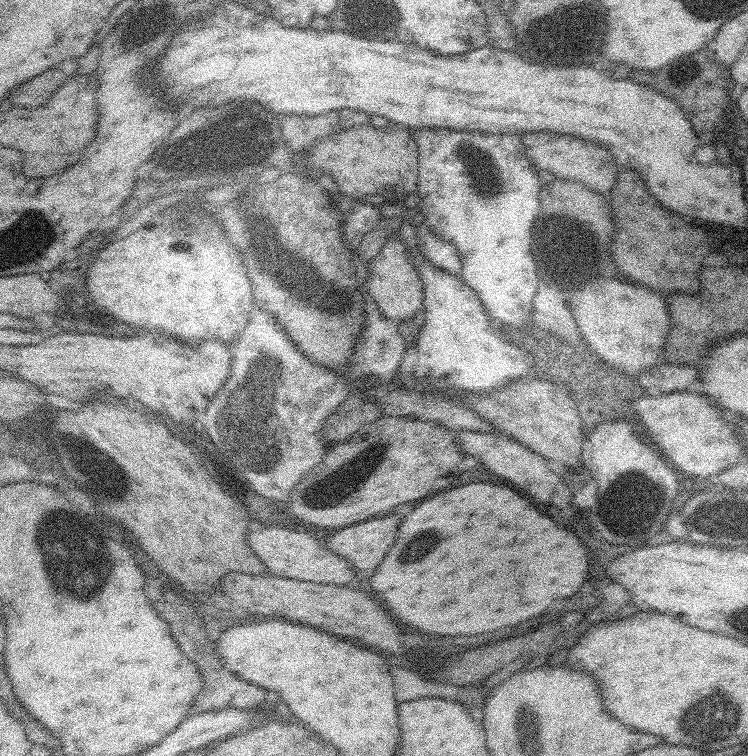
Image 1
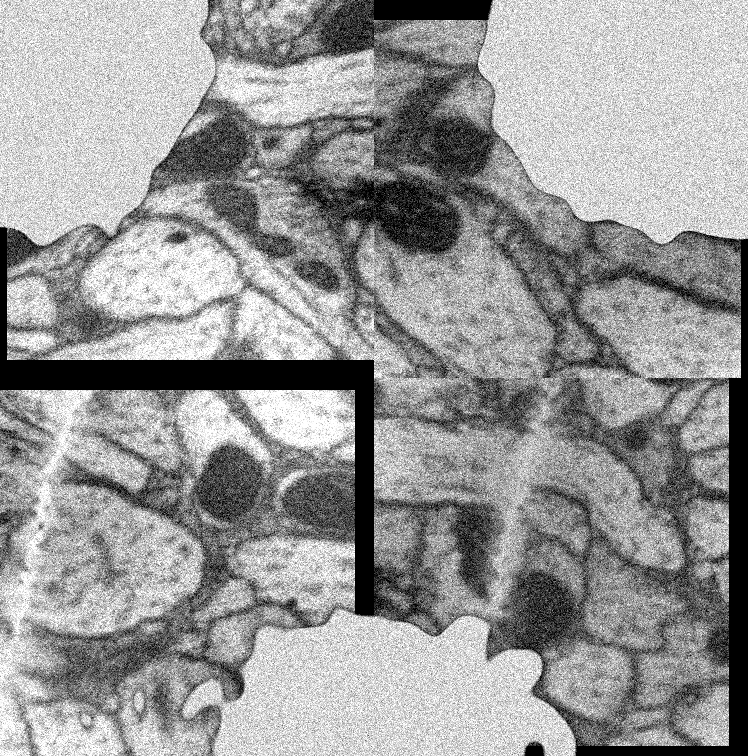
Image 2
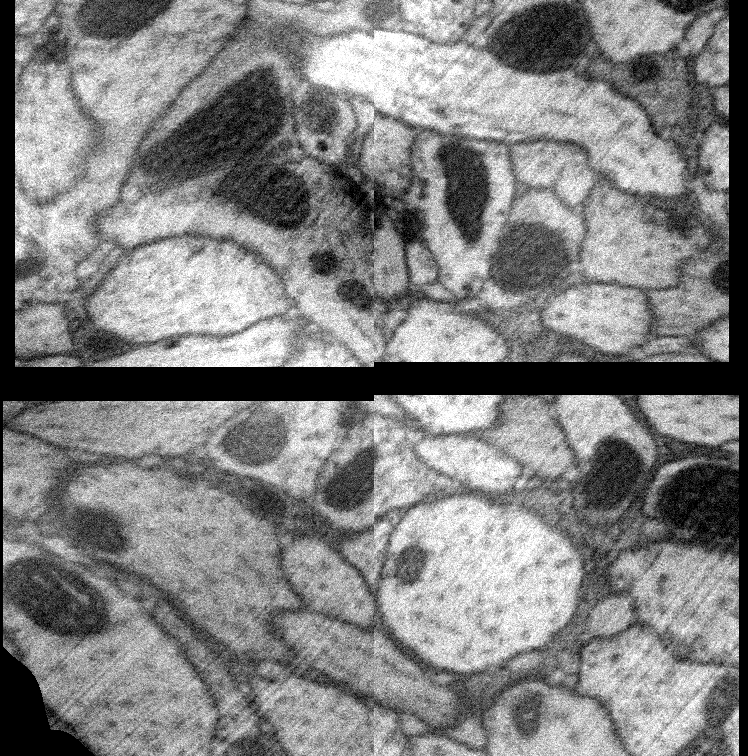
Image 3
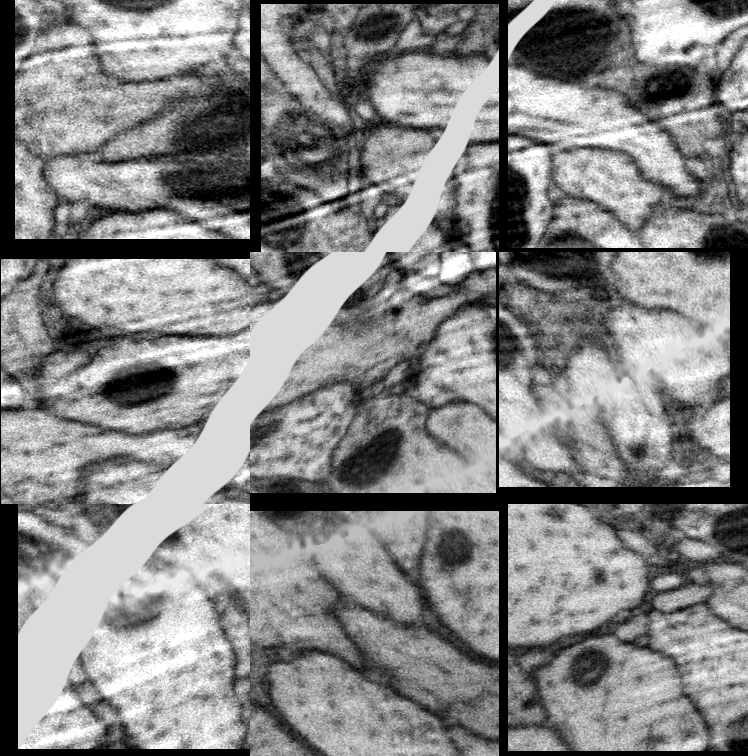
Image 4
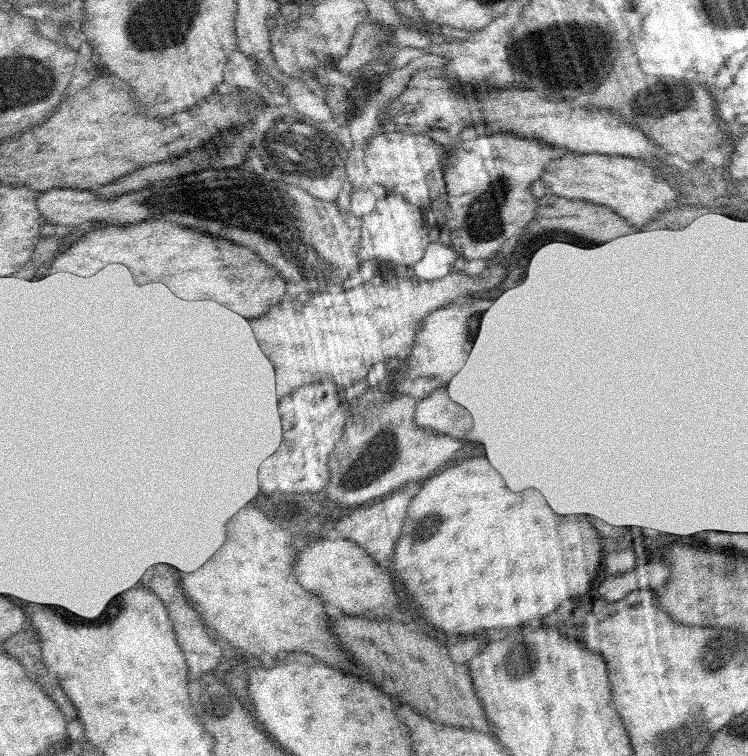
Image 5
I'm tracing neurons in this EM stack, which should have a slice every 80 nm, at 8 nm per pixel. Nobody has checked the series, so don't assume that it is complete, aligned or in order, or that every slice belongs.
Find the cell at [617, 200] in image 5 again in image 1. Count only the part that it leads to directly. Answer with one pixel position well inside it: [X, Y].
[571, 159]

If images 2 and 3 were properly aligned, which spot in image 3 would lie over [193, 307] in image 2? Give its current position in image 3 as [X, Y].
[233, 329]

